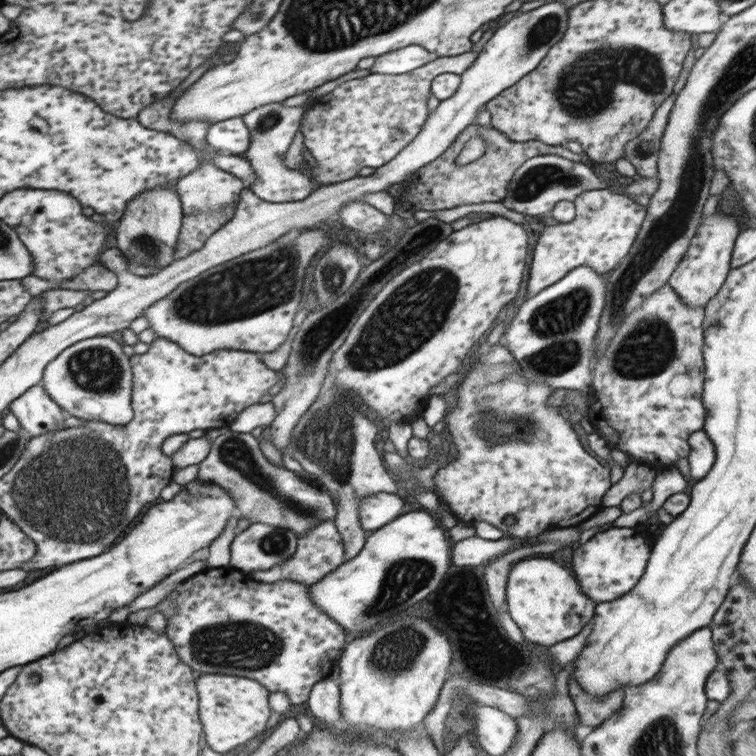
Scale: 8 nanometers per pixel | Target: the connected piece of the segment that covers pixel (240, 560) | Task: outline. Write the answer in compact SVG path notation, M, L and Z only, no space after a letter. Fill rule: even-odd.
M254 523L238 531L231 542L230 567L239 572L274 568L297 549L297 534L286 527Z

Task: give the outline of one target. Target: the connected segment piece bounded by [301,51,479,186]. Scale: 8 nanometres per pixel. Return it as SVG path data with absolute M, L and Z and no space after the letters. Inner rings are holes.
M467 52L460 54L458 56L449 56L449 57L437 57L432 62L421 66L420 68L415 68L406 74L376 74L370 73L370 76L364 76L362 78L351 79L345 81L335 87L329 94L322 95L318 97L314 103L307 109L305 112L304 118L301 120L302 124L302 134L304 137L303 144L305 149L309 151L309 160L310 166L307 170L308 174L315 180L316 184L329 185L336 182L344 182L345 180L351 179L352 177L357 176L358 170L364 167L375 168L385 165L387 162L390 162L406 145L410 144L413 141L413 138L421 131L421 128L428 118L428 98L431 95L431 82L435 76L444 73L452 73L461 75L463 72L466 72L468 68L474 64L476 57L479 55L477 52Z

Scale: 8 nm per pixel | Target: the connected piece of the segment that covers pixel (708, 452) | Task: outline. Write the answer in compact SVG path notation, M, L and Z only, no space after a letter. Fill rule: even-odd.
M697 430L688 437L690 452L687 456L690 465L690 478L696 481L708 475L716 458L713 442L708 438L705 430Z

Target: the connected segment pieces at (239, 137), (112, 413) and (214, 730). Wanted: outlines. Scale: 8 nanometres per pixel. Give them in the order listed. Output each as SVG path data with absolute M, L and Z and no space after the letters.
M242 117L214 123L207 132L206 142L216 152L228 155L245 153L249 147L249 130Z
M109 337L85 339L71 345L43 370L43 387L52 400L80 420L127 425L134 416L131 403L133 374L129 356L122 347Z
M202 676L196 682L200 694L200 722L204 726L204 740L214 752L228 752L252 740L266 730L270 708L268 690L248 678L234 676Z

